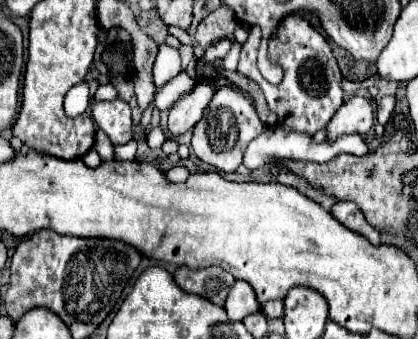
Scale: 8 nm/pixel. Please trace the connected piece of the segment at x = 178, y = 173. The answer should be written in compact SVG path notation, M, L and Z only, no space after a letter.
M179 164L179 166L173 166L171 170L165 172L165 176L167 176L171 182L181 182L181 180L189 178L189 174L191 174L191 172L189 172L185 166L181 166L181 164Z

